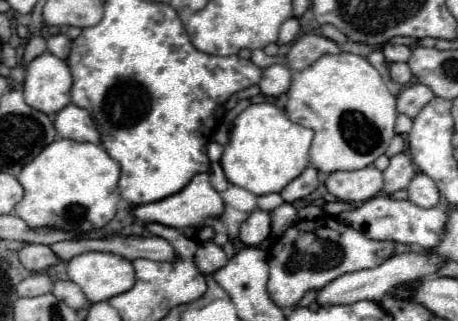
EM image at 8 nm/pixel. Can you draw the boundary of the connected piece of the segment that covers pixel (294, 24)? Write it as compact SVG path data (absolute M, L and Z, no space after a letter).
M293 17L293 19L287 19L281 29L279 29L279 39L277 39L277 45L289 45L293 43L297 37L299 37L301 29L299 29L299 21Z

